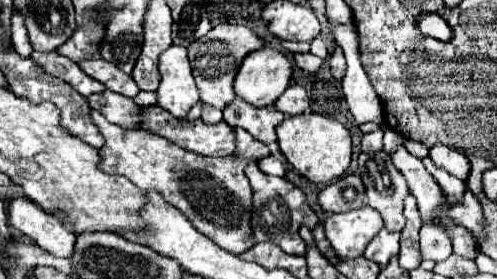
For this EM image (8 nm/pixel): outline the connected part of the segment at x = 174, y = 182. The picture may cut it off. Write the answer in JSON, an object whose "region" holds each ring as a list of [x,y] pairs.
{"region":[[[92,111],[92,119],[94,125],[98,127],[98,131],[102,133],[102,137],[106,137],[106,143],[102,149],[98,149],[100,153],[100,171],[106,171],[108,175],[122,175],[126,179],[130,179],[134,185],[138,185],[140,189],[156,189],[160,193],[164,193],[164,197],[178,207],[192,223],[198,231],[204,231],[204,235],[212,235],[212,239],[216,239],[216,243],[220,243],[220,247],[228,247],[228,251],[248,251],[252,247],[252,237],[250,237],[250,211],[252,211],[252,187],[244,175],[244,167],[250,161],[260,161],[262,157],[268,157],[270,151],[268,147],[254,139],[248,131],[236,127],[236,151],[232,155],[226,157],[204,157],[192,151],[186,151],[182,147],[176,147],[172,141],[148,133],[144,129],[124,129],[116,123],[110,123],[104,115]]]}

